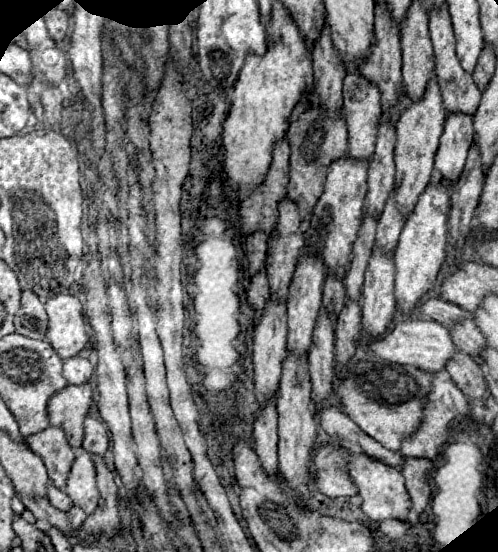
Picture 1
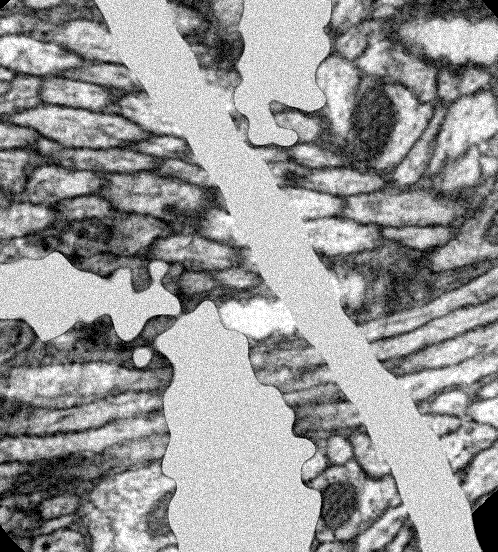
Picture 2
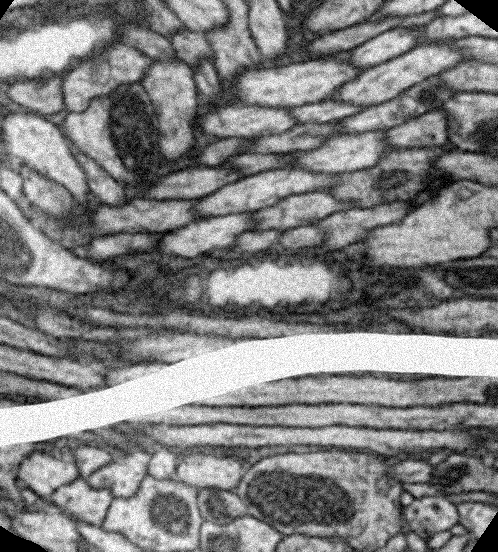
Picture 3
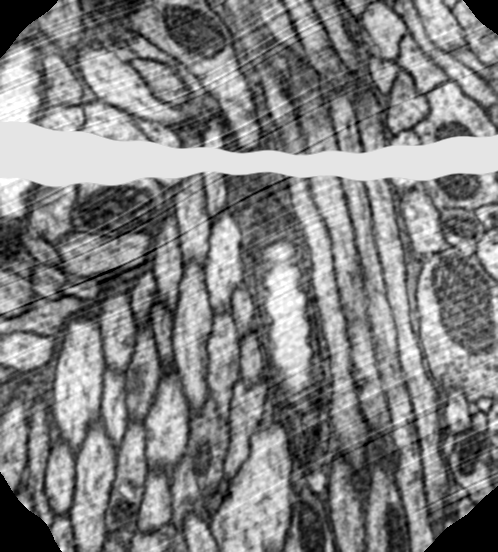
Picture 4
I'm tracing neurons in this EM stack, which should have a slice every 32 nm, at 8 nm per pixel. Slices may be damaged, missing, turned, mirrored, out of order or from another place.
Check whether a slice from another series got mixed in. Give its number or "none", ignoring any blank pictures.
none

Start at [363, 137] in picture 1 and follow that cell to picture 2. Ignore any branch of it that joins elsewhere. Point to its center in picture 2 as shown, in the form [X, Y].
[46, 184]

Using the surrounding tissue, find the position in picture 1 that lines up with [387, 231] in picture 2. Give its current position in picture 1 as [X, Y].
[272, 393]

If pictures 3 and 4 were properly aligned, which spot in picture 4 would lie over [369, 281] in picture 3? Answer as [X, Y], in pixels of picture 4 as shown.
[298, 409]

